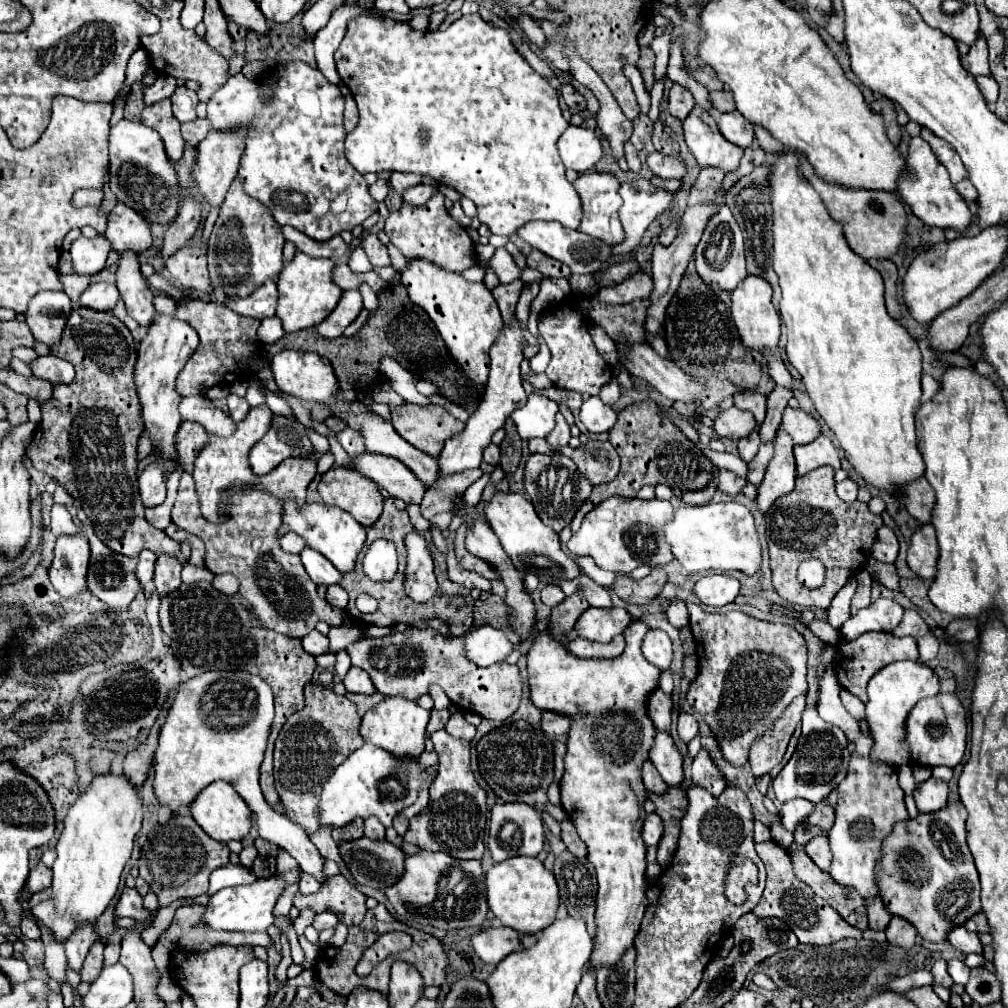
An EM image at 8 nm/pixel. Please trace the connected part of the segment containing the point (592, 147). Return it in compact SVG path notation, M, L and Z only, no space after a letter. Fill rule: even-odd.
M570 124L558 140L558 152L566 168L582 174L602 158L602 144L592 130Z

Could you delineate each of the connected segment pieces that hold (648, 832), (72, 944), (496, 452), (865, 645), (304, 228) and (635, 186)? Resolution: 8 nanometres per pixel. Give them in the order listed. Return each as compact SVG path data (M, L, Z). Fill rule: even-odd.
M646 814L642 824L642 838L646 846L656 846L662 836L662 820L658 814Z
M82 926L76 934L72 934L72 938L68 942L64 942L66 948L66 958L68 958L68 966L74 972L80 972L84 958L90 950L90 946L96 942L96 934L94 934L94 926Z
M490 443L483 451L483 461L491 465L498 465L501 453L499 446Z
M866 632L854 640L842 638L838 648L836 648L836 676L842 688L846 688L848 692L852 692L854 696L858 696L864 704L868 702L866 696L866 684L868 680L886 664L896 662L896 660L918 660L918 648L916 642L910 636L894 636L894 634L886 634L886 632ZM846 660L846 662L842 662Z
M302 60L282 62L276 70L276 78L268 80L272 96L264 96L262 80L250 82L244 74L228 78L208 100L206 118L212 130L218 132L234 132L246 126L246 146L238 168L244 192L262 202L278 224L294 226L312 240L328 240L342 230L362 224L378 210L378 202L368 194L362 174L344 156L344 98L338 86L330 84L318 68ZM300 90L316 92L320 116L306 116L298 110L294 98Z
M634 180L624 182L618 190L622 198L620 206L620 222L624 226L626 238L620 246L616 246L618 254L630 252L640 242L644 230L652 224L652 220L670 206L672 194L664 190L656 190L650 180Z

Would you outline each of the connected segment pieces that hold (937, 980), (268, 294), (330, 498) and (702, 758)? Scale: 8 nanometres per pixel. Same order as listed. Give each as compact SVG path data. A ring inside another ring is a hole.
M938 960L934 966L932 966L932 976L934 976L934 984L940 984L944 988L950 988L954 982L952 978L946 974L946 962L944 960Z
M264 282L256 294L248 298L228 298L228 308L236 314L244 314L256 320L268 318L276 314L276 302L278 302L278 290L276 282Z
M350 468L328 470L318 484L322 500L350 512L362 526L372 526L382 514L384 498L376 482Z
M704 748L698 752L698 756L692 762L692 786L706 788L712 796L720 794L726 788L724 776L718 772L718 768L714 766L714 762L710 760Z

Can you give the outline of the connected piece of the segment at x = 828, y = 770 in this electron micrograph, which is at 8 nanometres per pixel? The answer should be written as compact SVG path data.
M816 688L814 696L810 696L810 702L804 708L802 736L798 740L796 752L792 754L790 762L782 768L782 772L774 778L774 792L782 804L788 800L794 800L794 798L804 798L804 800L810 800L812 804L820 804L848 774L848 764L850 764L848 740L844 738L844 732L840 728L826 724L818 716L818 712L816 712L818 694L820 694L820 690Z

